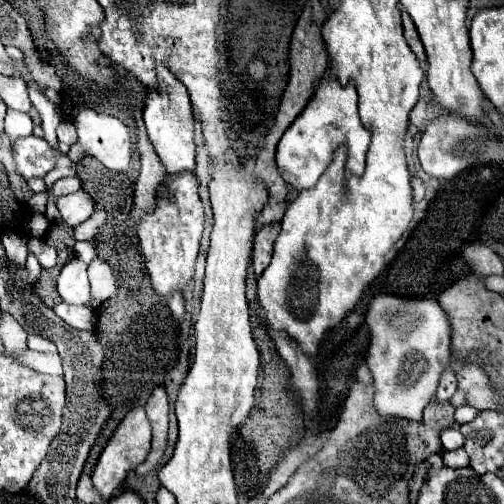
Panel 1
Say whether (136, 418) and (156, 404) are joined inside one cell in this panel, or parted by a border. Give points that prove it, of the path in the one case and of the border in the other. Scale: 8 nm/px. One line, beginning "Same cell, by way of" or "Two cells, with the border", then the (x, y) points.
Two cells, with the border (134, 470), (137, 468), (137, 465), (140, 465), (147, 458), (152, 445), (152, 427), (144, 406)

